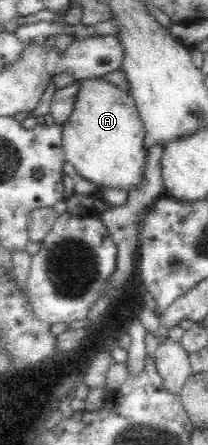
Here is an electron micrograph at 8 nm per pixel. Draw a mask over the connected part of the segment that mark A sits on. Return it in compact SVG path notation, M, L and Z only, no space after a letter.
M104 78L82 80L79 83L74 109L67 121L62 124L61 138L65 161L71 163L80 176L99 187L98 195L101 194L101 186L132 191L142 183L144 175L143 165L147 152L143 146L144 134L144 122L140 119L131 93L120 90L118 86Z

